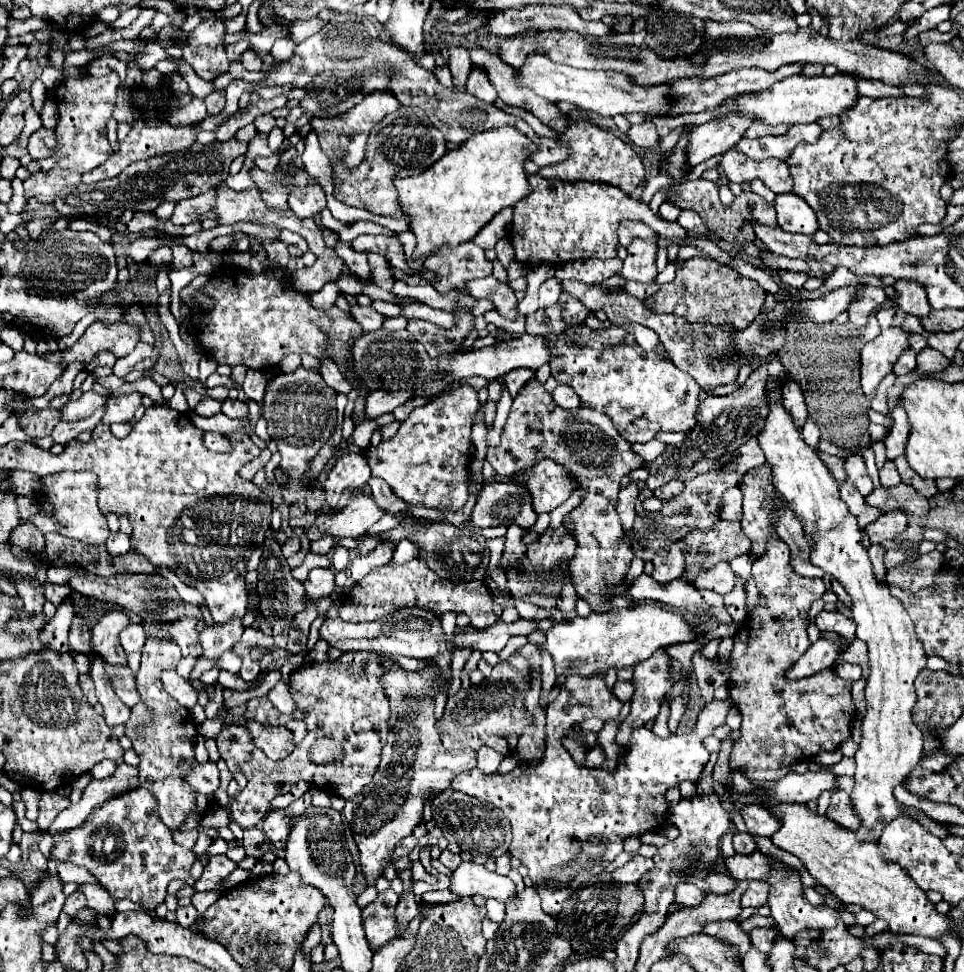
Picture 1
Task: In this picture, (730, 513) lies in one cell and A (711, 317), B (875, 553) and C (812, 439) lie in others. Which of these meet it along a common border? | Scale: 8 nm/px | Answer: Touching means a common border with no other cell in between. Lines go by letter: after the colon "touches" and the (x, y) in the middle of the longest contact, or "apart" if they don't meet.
A: apart
B: apart
C: apart

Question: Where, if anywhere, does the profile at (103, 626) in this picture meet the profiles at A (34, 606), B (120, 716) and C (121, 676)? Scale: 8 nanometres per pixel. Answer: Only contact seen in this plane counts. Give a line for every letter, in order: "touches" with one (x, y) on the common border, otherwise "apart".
A: apart
B: touches (100, 655)
C: touches (116, 664)

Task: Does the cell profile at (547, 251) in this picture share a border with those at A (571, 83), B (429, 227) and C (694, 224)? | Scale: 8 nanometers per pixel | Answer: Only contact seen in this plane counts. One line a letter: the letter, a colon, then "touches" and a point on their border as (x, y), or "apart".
A: apart
B: touches (528, 192)
C: touches (688, 232)

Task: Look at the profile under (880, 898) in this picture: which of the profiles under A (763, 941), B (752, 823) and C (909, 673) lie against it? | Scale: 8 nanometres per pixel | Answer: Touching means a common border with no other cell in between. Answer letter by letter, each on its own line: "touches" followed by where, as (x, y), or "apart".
A: apart
B: touches (778, 819)
C: touches (863, 841)

